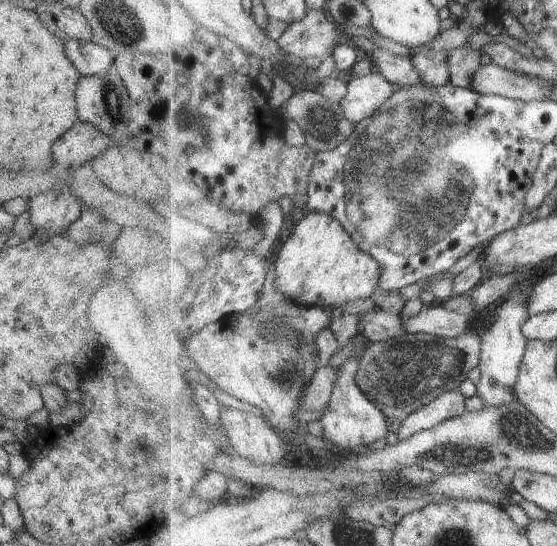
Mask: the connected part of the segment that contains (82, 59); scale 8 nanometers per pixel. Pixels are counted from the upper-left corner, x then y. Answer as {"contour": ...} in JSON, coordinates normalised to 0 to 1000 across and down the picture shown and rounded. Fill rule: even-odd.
{"contour":[[[122,71],[113,82],[118,106],[129,115],[144,141],[183,139],[205,126],[205,99],[189,88],[171,82],[167,77]]]}

